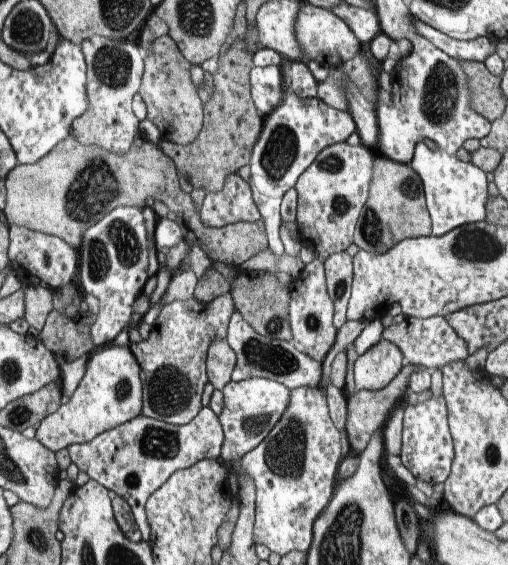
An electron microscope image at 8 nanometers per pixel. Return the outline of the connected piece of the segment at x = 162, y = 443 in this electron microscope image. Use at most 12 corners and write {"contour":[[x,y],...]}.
{"contour":[[137,416],[66,450],[129,504],[142,541],[147,500],[175,471],[219,458],[222,422]]}

